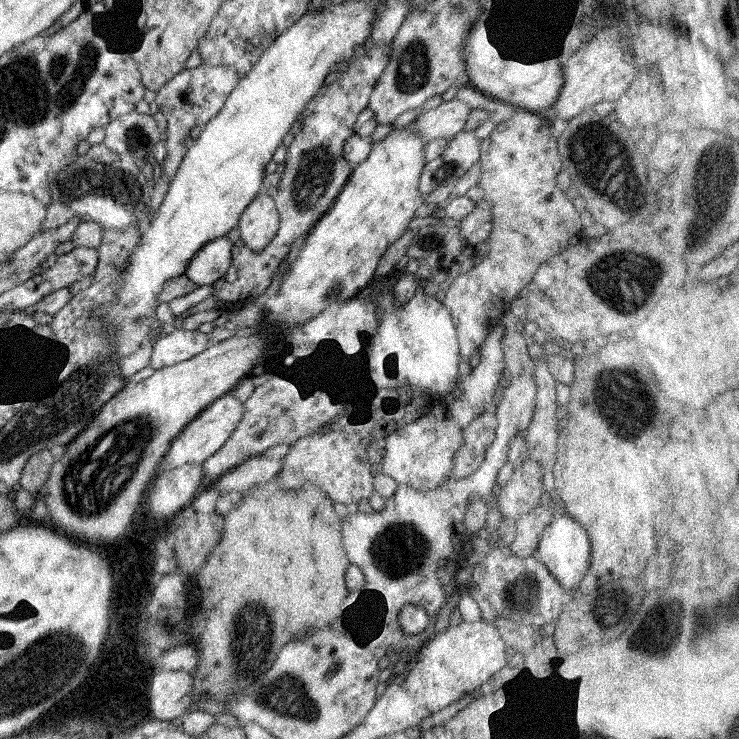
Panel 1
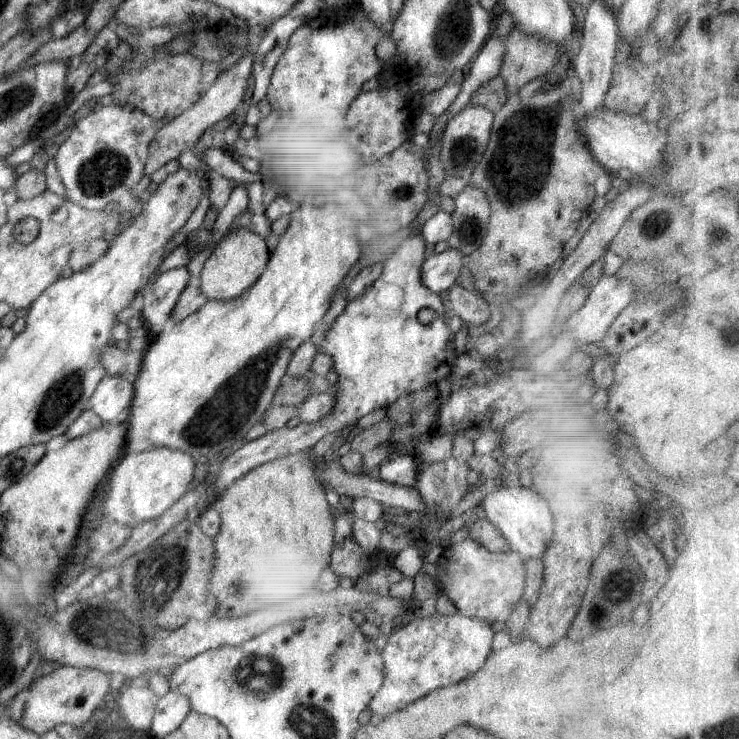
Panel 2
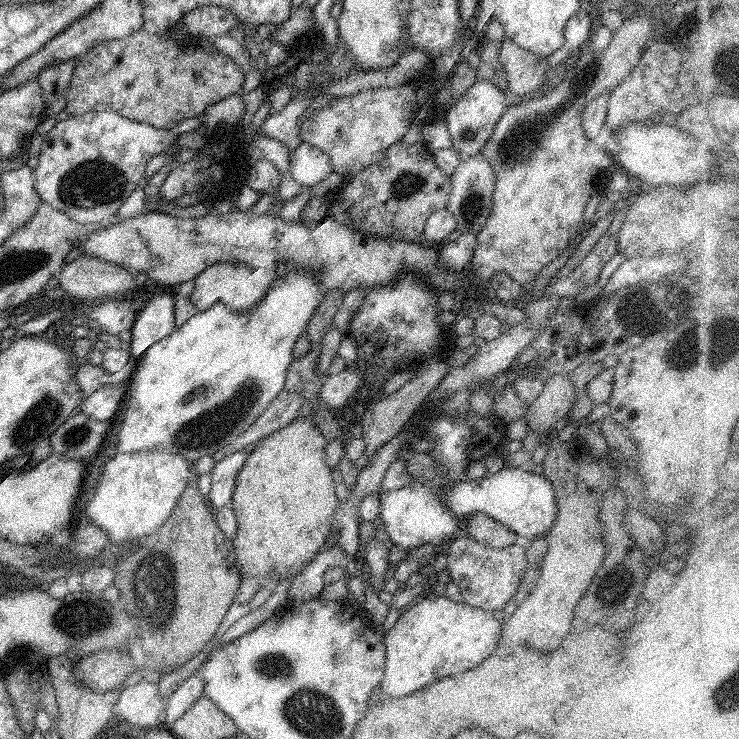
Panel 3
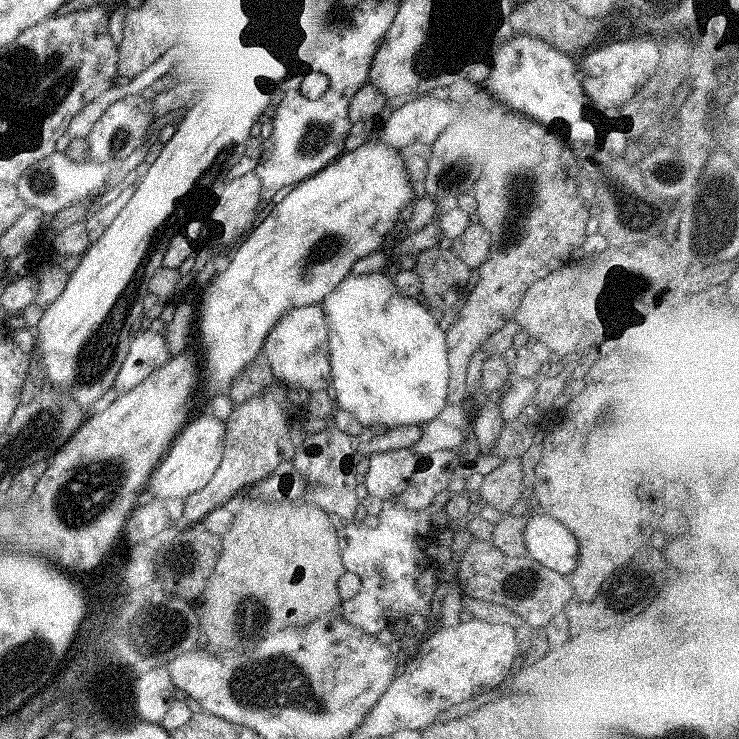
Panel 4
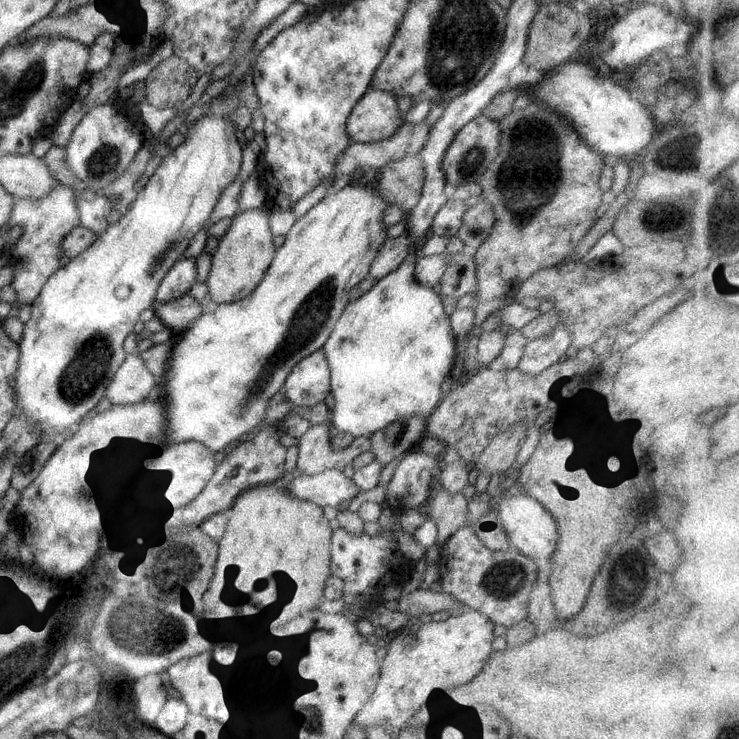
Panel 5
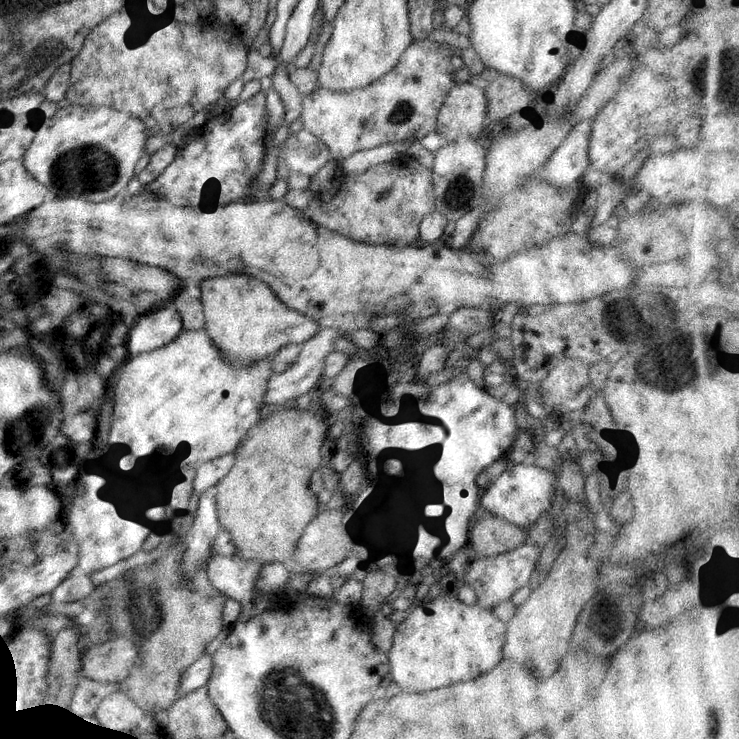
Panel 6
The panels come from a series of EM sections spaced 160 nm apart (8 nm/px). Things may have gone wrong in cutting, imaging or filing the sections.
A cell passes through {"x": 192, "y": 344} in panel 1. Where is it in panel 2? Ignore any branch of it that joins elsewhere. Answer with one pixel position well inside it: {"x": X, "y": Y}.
{"x": 113, "y": 400}

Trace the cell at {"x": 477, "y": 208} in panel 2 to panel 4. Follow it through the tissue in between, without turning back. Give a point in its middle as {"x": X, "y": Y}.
{"x": 474, "y": 245}

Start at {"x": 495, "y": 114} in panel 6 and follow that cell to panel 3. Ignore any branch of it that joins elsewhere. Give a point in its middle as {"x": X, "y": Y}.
{"x": 525, "y": 71}

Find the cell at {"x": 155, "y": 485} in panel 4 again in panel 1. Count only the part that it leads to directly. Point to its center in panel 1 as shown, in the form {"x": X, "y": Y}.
{"x": 206, "y": 435}

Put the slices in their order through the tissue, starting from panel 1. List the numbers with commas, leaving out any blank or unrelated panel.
1, 4, 5, 2, 3, 6

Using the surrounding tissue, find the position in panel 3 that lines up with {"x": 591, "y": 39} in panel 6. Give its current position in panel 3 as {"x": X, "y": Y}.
{"x": 590, "y": 29}

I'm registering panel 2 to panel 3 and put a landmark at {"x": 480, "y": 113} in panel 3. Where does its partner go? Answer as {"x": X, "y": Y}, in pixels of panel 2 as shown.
{"x": 472, "y": 121}

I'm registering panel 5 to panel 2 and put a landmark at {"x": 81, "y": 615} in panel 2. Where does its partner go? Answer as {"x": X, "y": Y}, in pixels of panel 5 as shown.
{"x": 88, "y": 610}

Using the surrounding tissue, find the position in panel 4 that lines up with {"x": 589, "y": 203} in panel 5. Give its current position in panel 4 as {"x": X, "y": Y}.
{"x": 577, "y": 212}

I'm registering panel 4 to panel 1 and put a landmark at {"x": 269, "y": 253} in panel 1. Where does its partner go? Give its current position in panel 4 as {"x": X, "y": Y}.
{"x": 244, "y": 216}

